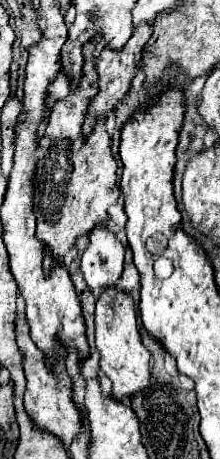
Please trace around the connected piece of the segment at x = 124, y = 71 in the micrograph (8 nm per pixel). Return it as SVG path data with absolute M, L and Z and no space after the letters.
M142 21L142 23L134 29L132 37L128 39L128 43L126 43L122 49L114 51L114 49L110 49L110 47L104 47L104 49L100 51L100 59L98 59L98 65L96 65L100 91L98 91L98 95L92 99L90 115L86 115L84 135L88 135L88 133L90 133L90 127L94 127L94 119L106 117L106 115L116 107L116 103L126 95L126 91L130 89L130 81L132 81L134 75L136 75L136 65L138 65L138 61L142 59L142 51L144 51L144 45L146 45L146 41L150 39L150 35L152 35L152 27L150 27L146 21Z

